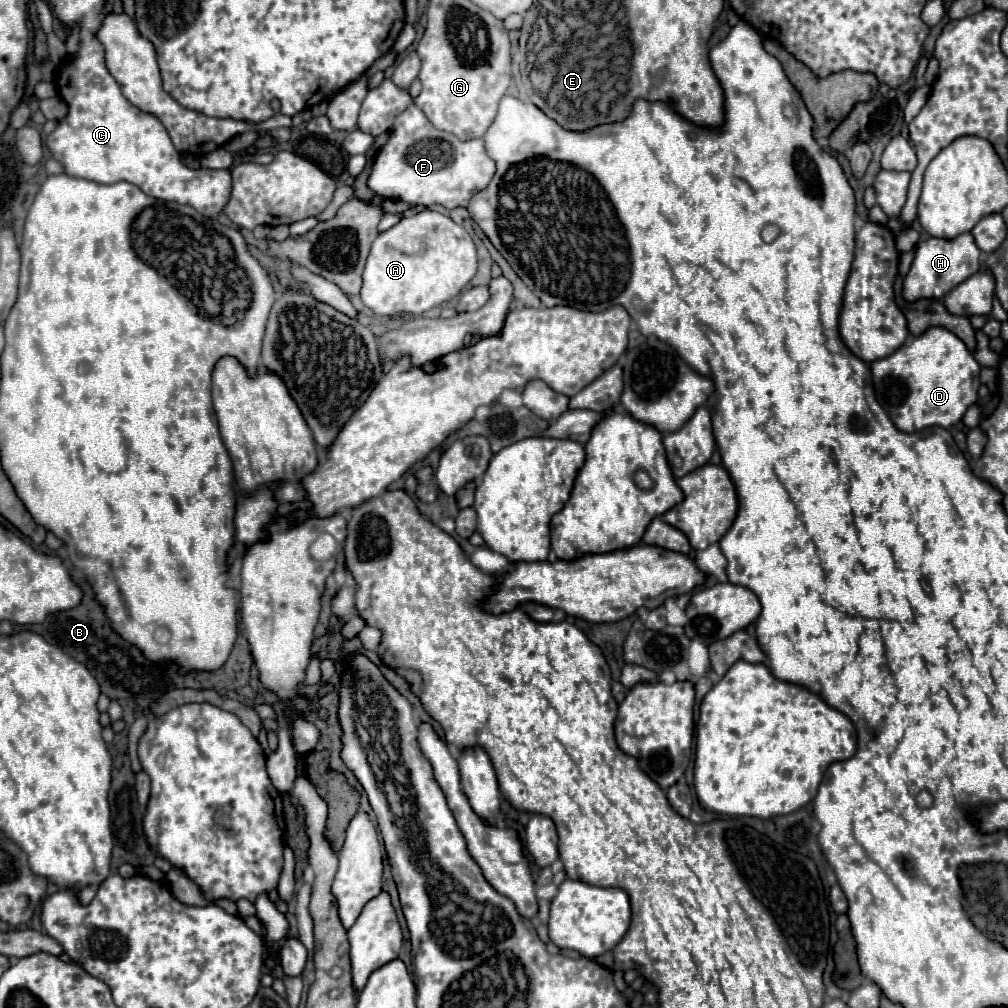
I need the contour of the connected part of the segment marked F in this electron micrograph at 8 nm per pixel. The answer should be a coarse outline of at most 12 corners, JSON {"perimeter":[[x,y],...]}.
{"perimeter":[[397,116],[367,186],[421,206],[467,206],[491,182],[483,140]]}

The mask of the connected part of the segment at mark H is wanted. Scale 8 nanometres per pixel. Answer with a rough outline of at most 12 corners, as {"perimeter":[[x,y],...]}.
{"perimeter":[[969,232],[919,242],[903,298],[943,298],[979,272]]}

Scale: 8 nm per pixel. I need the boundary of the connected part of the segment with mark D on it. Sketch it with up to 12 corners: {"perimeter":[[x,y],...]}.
{"perimeter":[[947,328],[871,362],[903,432],[955,426],[981,366]]}

